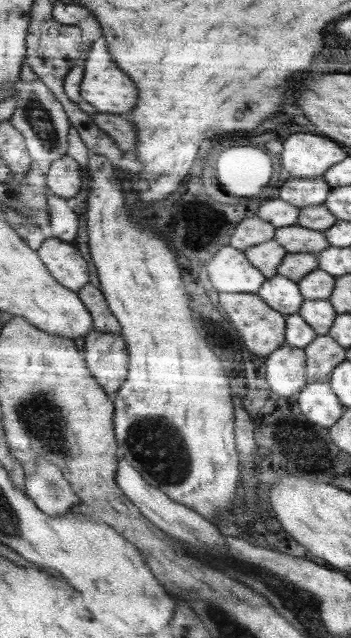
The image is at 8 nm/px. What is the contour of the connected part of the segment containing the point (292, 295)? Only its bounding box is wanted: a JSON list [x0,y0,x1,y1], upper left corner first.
[257,273,305,316]

